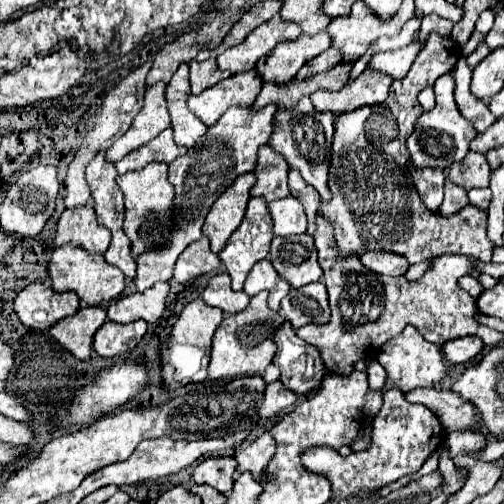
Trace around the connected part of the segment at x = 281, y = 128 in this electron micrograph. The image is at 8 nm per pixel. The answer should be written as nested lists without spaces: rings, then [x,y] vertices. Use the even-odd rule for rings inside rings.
[[[303,96],[297,106],[293,108],[279,108],[273,120],[273,134],[271,134],[271,148],[281,154],[287,164],[301,172],[301,176],[315,186],[323,200],[331,196],[327,190],[327,174],[331,162],[331,138],[333,138],[333,112],[319,112],[311,104],[309,96]]]

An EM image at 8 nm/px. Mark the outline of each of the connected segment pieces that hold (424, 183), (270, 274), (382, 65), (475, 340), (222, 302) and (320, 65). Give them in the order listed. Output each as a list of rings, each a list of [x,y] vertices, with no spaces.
[[[409,164],[409,172],[411,172],[413,184],[415,184],[421,200],[425,202],[425,206],[429,210],[437,212],[441,202],[443,202],[443,182],[445,182],[443,170],[417,168],[417,166]]]
[[[263,260],[263,262],[257,262],[253,266],[253,270],[249,272],[247,280],[245,280],[245,292],[249,296],[257,296],[261,290],[267,290],[269,292],[269,306],[271,310],[279,310],[279,302],[289,294],[291,286],[287,286],[287,282],[283,282],[271,262]]]
[[[409,44],[407,48],[401,48],[401,50],[383,52],[383,54],[377,54],[369,62],[369,66],[377,68],[377,70],[393,76],[393,78],[403,78],[409,72],[409,68],[411,68],[411,64],[413,64],[419,50],[421,50],[421,46]]]
[[[463,336],[443,344],[441,350],[449,364],[463,364],[475,358],[483,350],[483,340],[479,336]]]
[[[221,272],[221,274],[215,274],[207,288],[203,290],[203,300],[209,304],[209,306],[215,306],[215,308],[221,308],[225,314],[235,314],[235,312],[241,312],[247,308],[249,300],[245,292],[235,292],[231,288],[231,278],[227,272]]]
[[[331,46],[331,48],[327,48],[325,52],[321,52],[319,56],[315,56],[311,62],[307,62],[307,64],[299,70],[297,76],[299,76],[299,78],[305,78],[305,76],[309,76],[309,74],[319,74],[319,72],[323,72],[323,70],[339,64],[341,58],[343,58],[341,50],[337,50],[337,48]]]

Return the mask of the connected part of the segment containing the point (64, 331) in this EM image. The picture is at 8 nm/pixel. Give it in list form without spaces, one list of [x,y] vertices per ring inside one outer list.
[[[101,306],[79,308],[77,314],[65,316],[57,324],[53,324],[49,334],[73,356],[77,356],[79,360],[87,360],[91,354],[93,336],[103,326],[105,320],[107,314]]]

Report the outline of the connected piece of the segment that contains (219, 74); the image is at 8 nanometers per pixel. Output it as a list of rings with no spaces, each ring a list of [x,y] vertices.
[[[209,58],[205,62],[191,60],[189,68],[191,68],[191,92],[193,94],[201,94],[203,90],[207,90],[207,88],[215,86],[217,82],[221,82],[221,80],[231,76],[229,70],[219,70],[217,68],[215,58]]]

